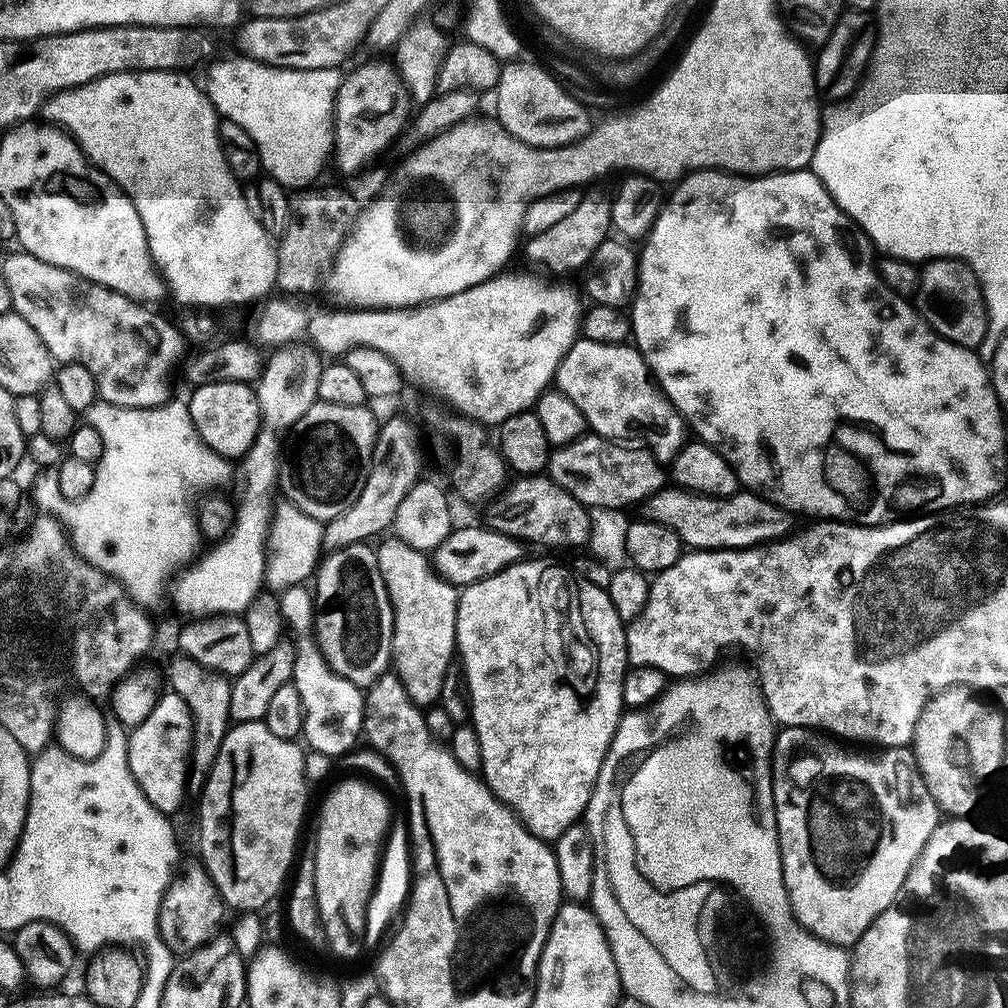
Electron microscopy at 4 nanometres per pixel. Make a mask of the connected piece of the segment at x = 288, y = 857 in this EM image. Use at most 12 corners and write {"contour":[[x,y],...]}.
{"contour":[[233,723],[206,773],[199,863],[225,905],[279,894],[305,749]]}

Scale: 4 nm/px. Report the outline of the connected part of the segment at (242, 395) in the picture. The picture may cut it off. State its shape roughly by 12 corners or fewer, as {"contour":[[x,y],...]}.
{"contour":[[216,378],[186,403],[207,448],[243,457],[260,429],[251,383]]}

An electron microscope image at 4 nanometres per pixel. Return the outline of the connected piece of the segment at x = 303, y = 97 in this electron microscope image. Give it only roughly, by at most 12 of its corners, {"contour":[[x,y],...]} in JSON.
{"contour":[[217,59],[208,96],[304,190],[334,148],[336,68]]}

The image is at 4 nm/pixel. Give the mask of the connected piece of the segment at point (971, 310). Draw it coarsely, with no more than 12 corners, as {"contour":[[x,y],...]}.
{"contour":[[955,258],[920,268],[915,307],[942,338],[979,349],[980,279]]}

